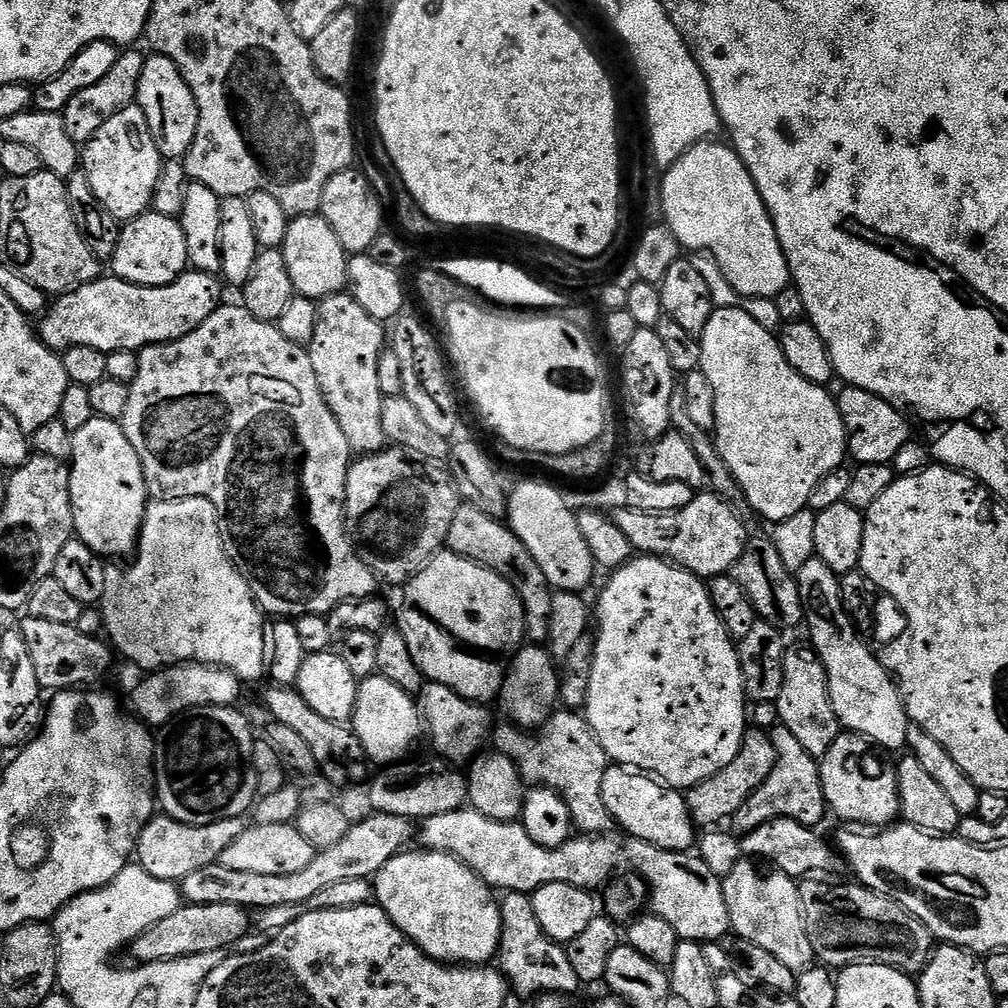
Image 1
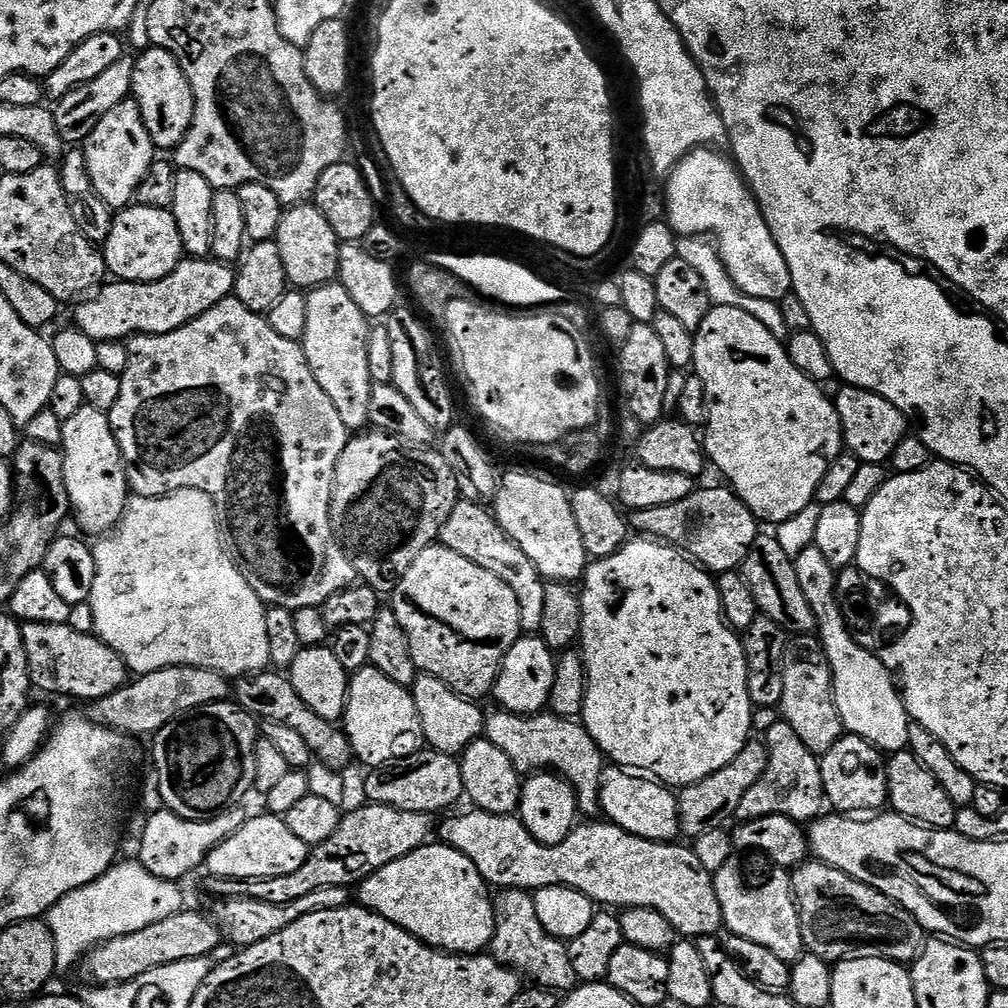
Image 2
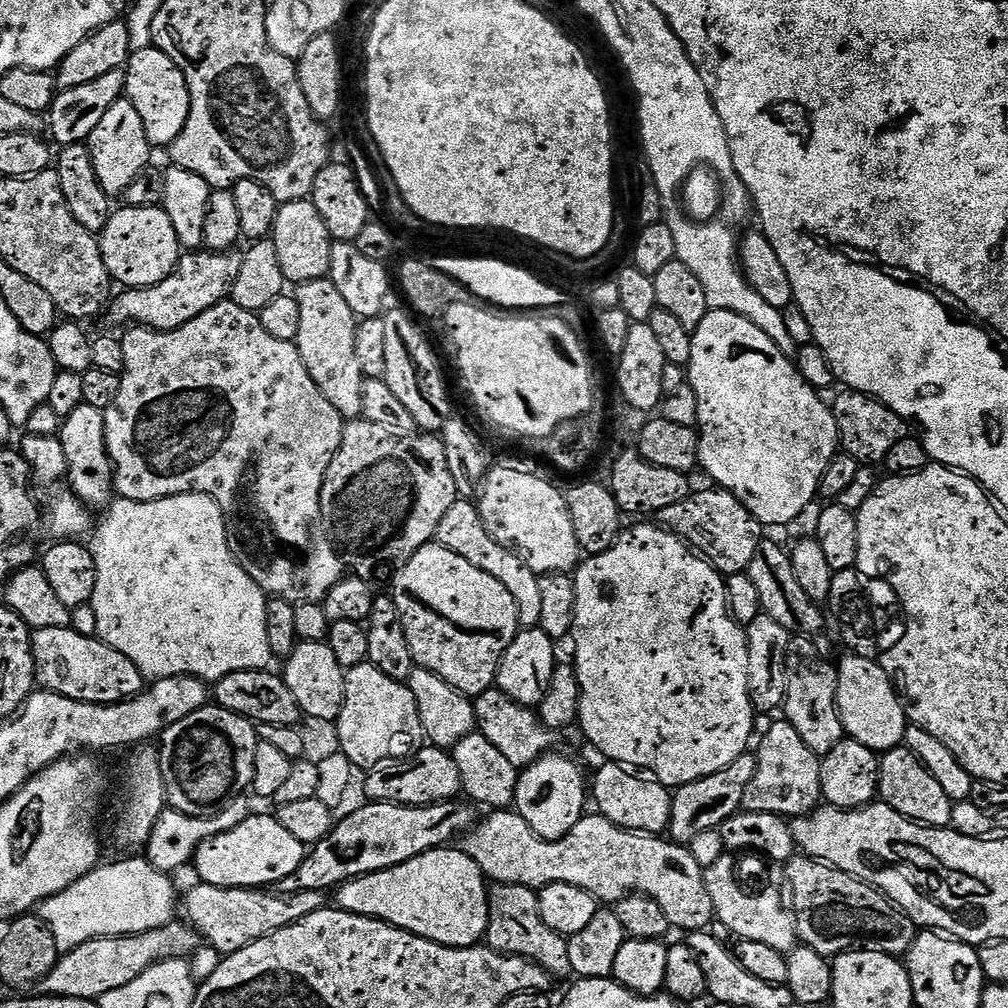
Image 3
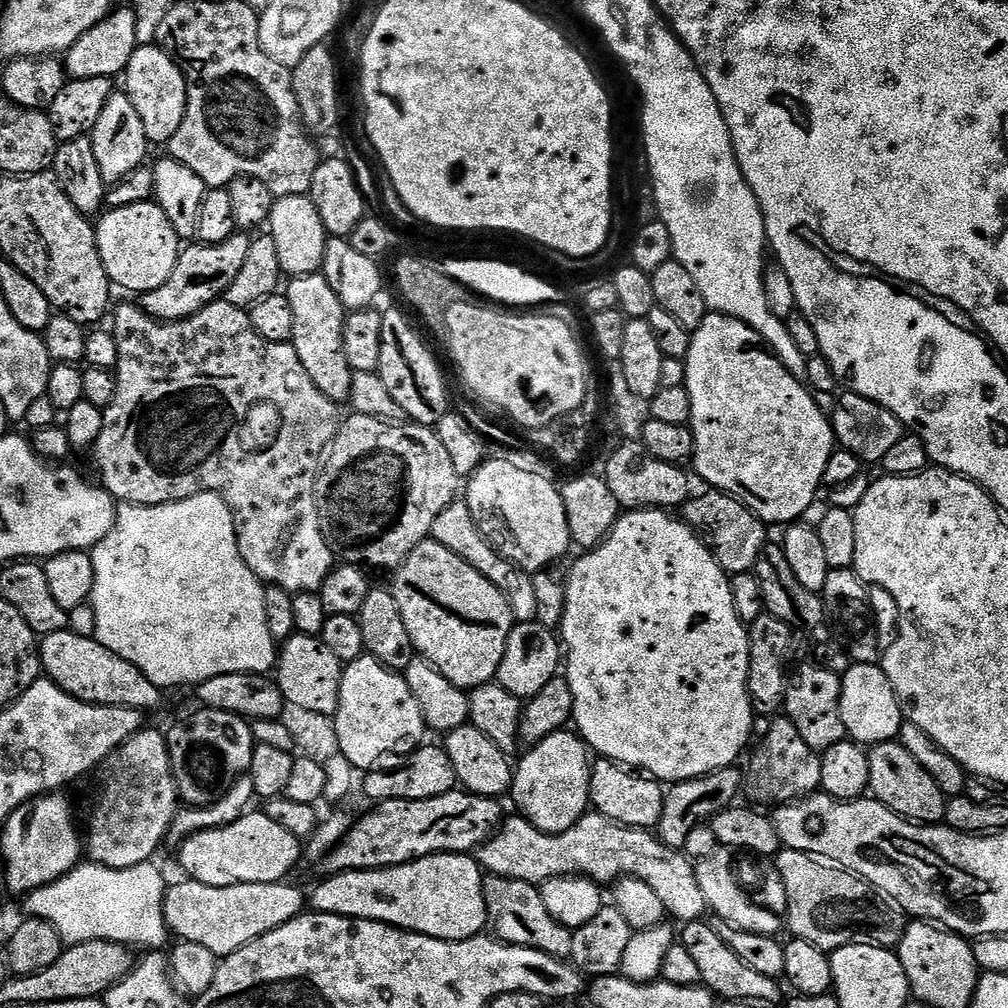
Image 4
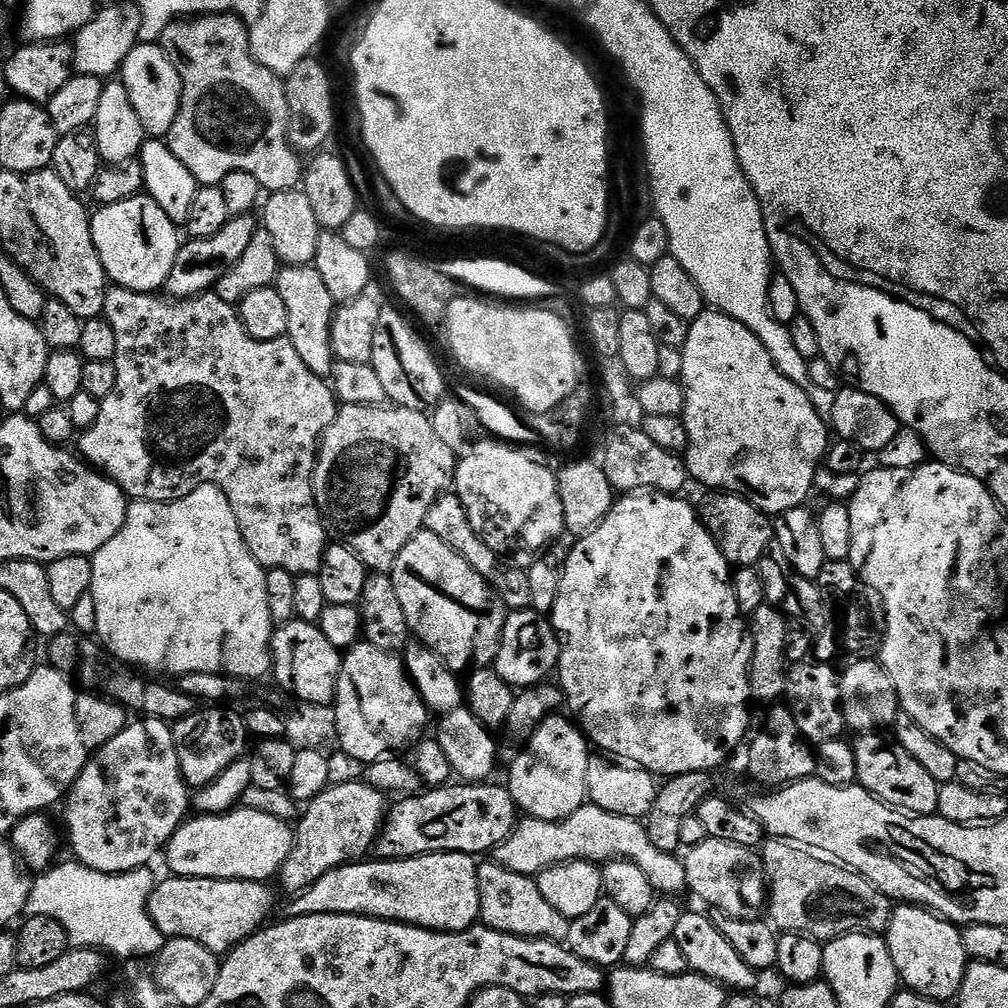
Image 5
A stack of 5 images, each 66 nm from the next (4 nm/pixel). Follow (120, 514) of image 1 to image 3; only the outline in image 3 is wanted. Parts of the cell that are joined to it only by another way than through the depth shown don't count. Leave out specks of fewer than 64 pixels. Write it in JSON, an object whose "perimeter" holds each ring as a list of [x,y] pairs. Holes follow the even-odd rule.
{"perimeter":[[[83,402],[77,403],[72,413],[63,417],[59,437],[66,449],[68,463],[67,483],[72,483],[71,491],[77,500],[81,500],[89,509],[103,509],[113,499],[112,460],[106,450],[104,437],[104,413],[101,409]]]}

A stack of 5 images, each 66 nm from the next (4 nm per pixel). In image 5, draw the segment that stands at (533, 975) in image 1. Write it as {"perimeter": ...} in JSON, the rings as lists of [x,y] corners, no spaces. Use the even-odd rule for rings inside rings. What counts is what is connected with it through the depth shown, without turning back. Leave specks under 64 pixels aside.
{"perimeter":[[[495,862],[481,863],[476,873],[480,879],[480,920],[483,927],[527,940],[567,941],[572,921],[558,914],[558,910],[542,898],[542,890],[538,890],[533,877],[514,874],[514,870],[506,870]]]}

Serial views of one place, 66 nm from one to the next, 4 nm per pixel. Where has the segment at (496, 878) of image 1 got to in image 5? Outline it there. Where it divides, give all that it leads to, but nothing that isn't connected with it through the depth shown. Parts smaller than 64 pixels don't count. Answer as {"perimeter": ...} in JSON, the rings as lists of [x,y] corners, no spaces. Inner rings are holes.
{"perimeter":[[[591,802],[559,822],[546,822],[533,816],[517,819],[510,838],[494,850],[494,860],[506,870],[514,870],[514,874],[533,878],[555,864],[569,864],[572,860],[588,860],[597,866],[603,866],[609,860],[629,860],[650,878],[650,886],[658,894],[672,898],[677,895],[675,892],[683,893],[688,886],[683,859],[666,850],[658,850],[658,846],[650,842],[648,829],[641,821],[610,814]]]}

